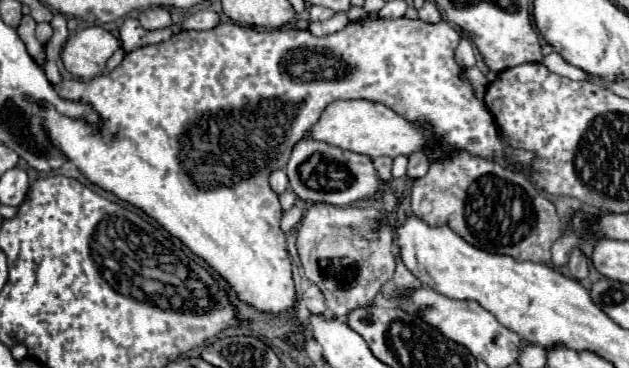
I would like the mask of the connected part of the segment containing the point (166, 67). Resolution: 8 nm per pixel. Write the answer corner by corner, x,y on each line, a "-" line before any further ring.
400,17
400,19
392,19
392,21
386,21
386,19
364,19
364,21
356,21
356,23
350,23
346,29
342,29
342,31
338,31
338,33
332,33
332,35
326,35
326,37
314,37
310,31
300,31
300,29
290,29
290,27
284,27
284,29
276,29
276,31
256,31
256,29
250,29
250,27
242,27
242,25
236,25
236,23
220,23
218,27
214,27
214,29
210,29
210,31
180,31
178,35
174,35
174,37
170,37
168,41
164,41
164,43
156,43
156,45
146,45
146,47
140,47
140,49
136,49
136,51
130,51
130,53
126,53
124,55
124,59
122,59
122,63
116,67
116,69
112,69
110,73
106,73
106,75
100,75
100,77
94,77
94,79
90,79
90,81
84,81
84,83
80,83
80,81
76,81
76,79
68,79
68,77
62,77
62,81
60,83
56,83
54,85
54,89
56,89
56,93
62,97
62,99
66,99
66,101
80,101
80,103
88,103
88,105
92,105
92,109
96,109
96,113
98,113
98,117
100,117
100,123
96,125
96,127
92,127
92,123
88,123
88,121
84,121
84,119
72,119
72,117
66,117
66,115
62,115
62,113
58,113
52,105
48,105
48,103
44,103
44,101
36,101
36,99
32,99
30,97
30,101
32,103
36,103
38,107
40,107
40,119
42,119
42,127
44,127
44,131
48,133
48,137
50,137
50,141
60,149
60,153
68,159
68,161
72,161
76,167
78,167
78,171
82,171
82,175
92,183
92,185
98,185
98,187
102,187
104,191
110,191
110,193
114,193
118,199
122,199
122,201
128,201
130,205
134,205
134,207
140,207
144,213
148,213
150,217
154,217
168,233
172,233
174,237
178,237
192,253
196,253
198,257
202,257
212,269
216,269
230,285
232,285
232,289
244,299
244,301
248,301
252,307
256,307
256,309
260,309
260,311
268,311
268,313
282,313
282,311
286,311
286,309
290,309
292,305
294,305
294,281
292,281
292,265
290,265
290,255
288,255
288,251
286,251
286,237
284,237
284,231
280,229
280,217
282,217
282,207
280,207
280,201
278,201
278,195
272,191
272,187
270,187
270,183
268,183
268,179
270,179
270,173
272,171
278,171
278,169
284,169
286,167
286,163
288,163
288,157
290,157
290,153
292,153
292,149
294,149
294,145
304,137
304,135
308,135
310,133
310,129
318,123
318,119
320,119
320,115
322,115
322,111
332,103
332,101
336,101
336,99
368,99
368,101
378,101
378,103
384,103
384,105
388,105
388,107
392,107
392,109
396,109
396,113
400,113
402,117
406,117
408,121
422,121
422,123
432,123
432,129
428,131
428,133
434,133
434,135
440,135
440,139
436,141
436,143
450,143
456,151
468,151
468,153
472,153
472,155
478,155
478,157
486,157
486,159
490,159
490,157
494,157
494,155
498,155
498,157
502,157
502,159
506,159
506,161
518,161
518,163
522,163
526,169
530,169
530,165
532,165
532,153
524,153
524,151
516,151
516,149
510,149
508,145
504,145
502,143
502,139
500,139
500,135
498,135
498,129
496,129
496,123
494,123
494,119
492,119
492,115
490,115
490,111
486,109
486,105
484,105
484,101
478,101
476,97
474,97
474,91
472,91
472,85
468,83
468,79
466,79
466,83
464,83
464,69
456,63
456,59
454,59
454,51
456,51
456,47
458,47
458,43
460,43
460,33
450,25
450,23
446,23
446,21
440,21
440,23
426,23
426,21
422,21
422,19
406,19
406,17

